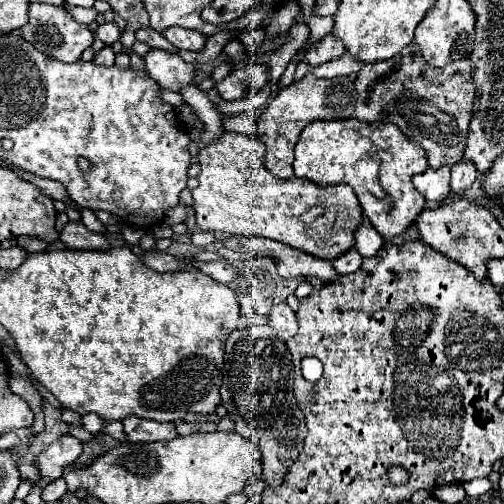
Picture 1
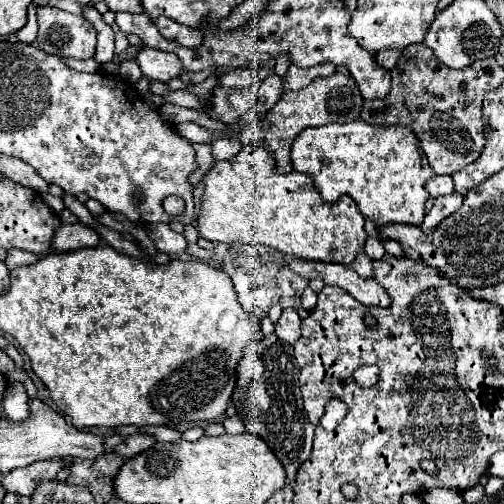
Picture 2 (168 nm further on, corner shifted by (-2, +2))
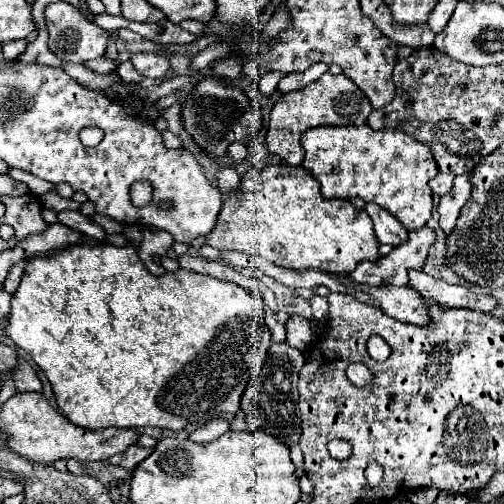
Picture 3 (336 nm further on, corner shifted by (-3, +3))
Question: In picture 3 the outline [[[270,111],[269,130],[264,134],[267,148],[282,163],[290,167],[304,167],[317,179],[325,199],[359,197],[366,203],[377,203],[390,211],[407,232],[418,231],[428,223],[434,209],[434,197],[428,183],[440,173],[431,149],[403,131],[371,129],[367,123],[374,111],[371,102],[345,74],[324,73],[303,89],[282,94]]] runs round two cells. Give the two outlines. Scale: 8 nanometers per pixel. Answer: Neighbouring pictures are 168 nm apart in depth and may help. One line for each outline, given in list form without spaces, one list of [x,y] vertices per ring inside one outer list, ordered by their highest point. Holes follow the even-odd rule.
[[[328,72],[303,89],[282,94],[281,99],[273,105],[270,111],[268,114],[270,117],[269,130],[264,134],[264,143],[272,154],[281,159],[282,163],[290,167],[297,167],[305,158],[301,139],[306,131],[313,130],[313,127],[320,125],[337,125],[337,127],[354,125],[359,127],[367,123],[374,110],[369,98],[349,77],[345,74],[333,75]]]
[[[368,123],[359,127],[320,125],[306,131],[301,139],[301,146],[304,147],[305,158],[300,167],[304,167],[308,174],[317,179],[320,193],[325,199],[349,200],[359,197],[366,203],[377,203],[390,211],[407,232],[420,230],[432,217],[434,197],[428,183],[440,172],[431,149],[411,135],[399,130],[373,130]]]

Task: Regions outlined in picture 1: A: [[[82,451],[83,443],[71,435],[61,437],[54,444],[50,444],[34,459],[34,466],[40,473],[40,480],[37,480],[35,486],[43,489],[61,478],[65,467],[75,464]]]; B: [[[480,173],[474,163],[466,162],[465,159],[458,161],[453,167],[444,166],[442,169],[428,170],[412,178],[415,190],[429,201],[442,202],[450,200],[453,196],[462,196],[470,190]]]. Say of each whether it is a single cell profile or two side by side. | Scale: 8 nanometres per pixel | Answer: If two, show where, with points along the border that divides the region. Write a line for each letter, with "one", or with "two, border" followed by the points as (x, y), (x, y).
A: one
B: two, border (451, 167), (450, 189), (445, 195), (446, 199)

